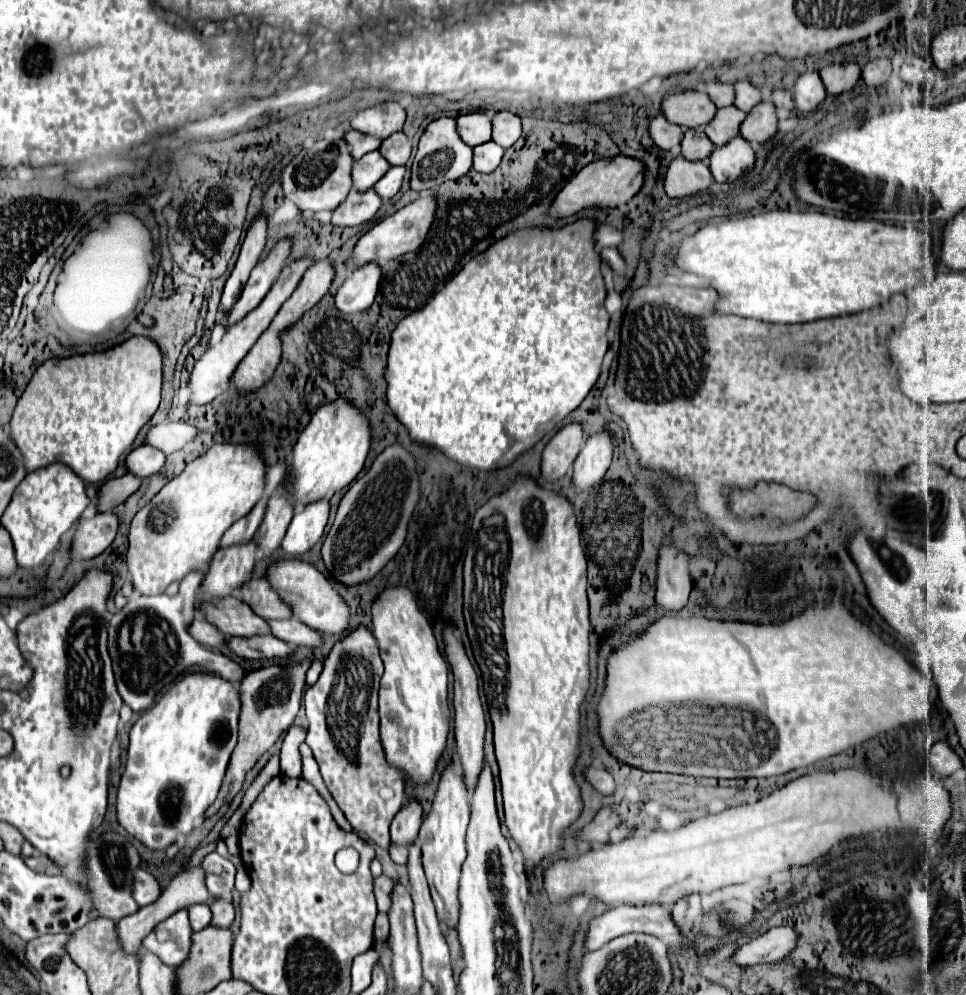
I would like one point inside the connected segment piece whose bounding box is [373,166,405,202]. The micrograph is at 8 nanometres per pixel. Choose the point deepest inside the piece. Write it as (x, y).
(390, 184)

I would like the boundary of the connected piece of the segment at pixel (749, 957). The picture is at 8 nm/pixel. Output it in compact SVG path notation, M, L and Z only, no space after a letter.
M787 926L769 928L765 934L739 946L731 956L731 962L737 966L749 966L783 960L795 948L795 940L797 934Z

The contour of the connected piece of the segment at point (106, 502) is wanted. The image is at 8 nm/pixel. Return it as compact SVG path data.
M125 474L121 478L113 478L109 482L105 482L99 490L99 504L97 510L105 512L105 510L113 510L115 506L123 504L133 492L137 492L137 488L141 486L141 478L133 476L133 474Z

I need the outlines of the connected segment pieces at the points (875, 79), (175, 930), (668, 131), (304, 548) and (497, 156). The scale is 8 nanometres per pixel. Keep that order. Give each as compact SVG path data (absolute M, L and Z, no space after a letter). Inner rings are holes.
M873 58L863 66L861 78L867 86L881 86L889 78L889 70L891 62L887 58Z
M181 908L167 920L159 922L145 936L143 948L147 952L157 954L163 964L171 968L179 968L189 958L191 936L193 936L193 928L189 924L187 908Z
M655 116L651 122L649 122L649 136L651 140L663 148L663 150L673 150L679 146L681 142L681 136L683 136L683 130L677 126L677 124L671 124L665 120L665 116Z
M319 500L307 504L305 508L297 508L295 516L287 528L287 534L281 542L281 548L287 558L299 558L301 554L309 552L315 542L321 540L325 524L329 516L329 502Z
M493 140L475 146L473 148L473 170L477 170L477 172L493 172L499 166L503 154L505 154L505 148L501 148Z

